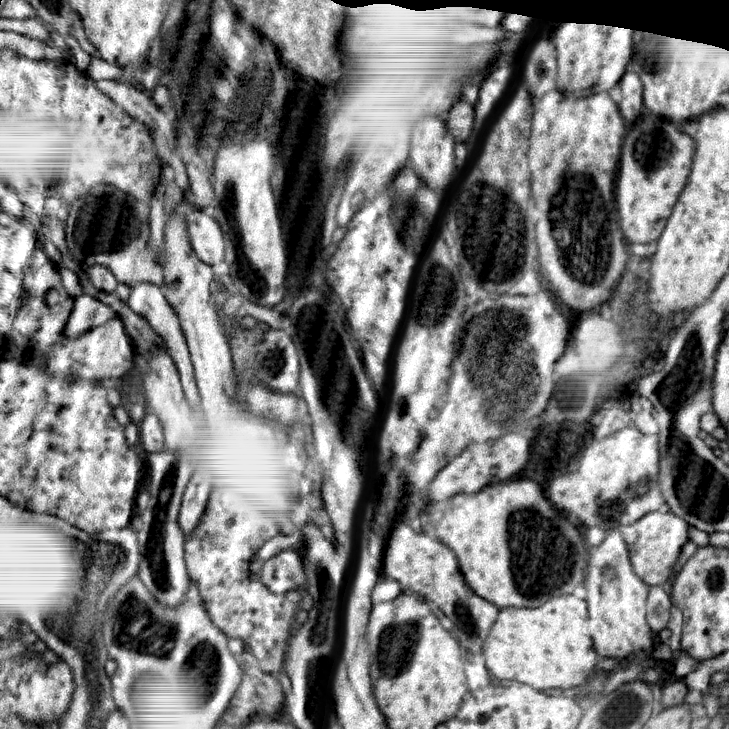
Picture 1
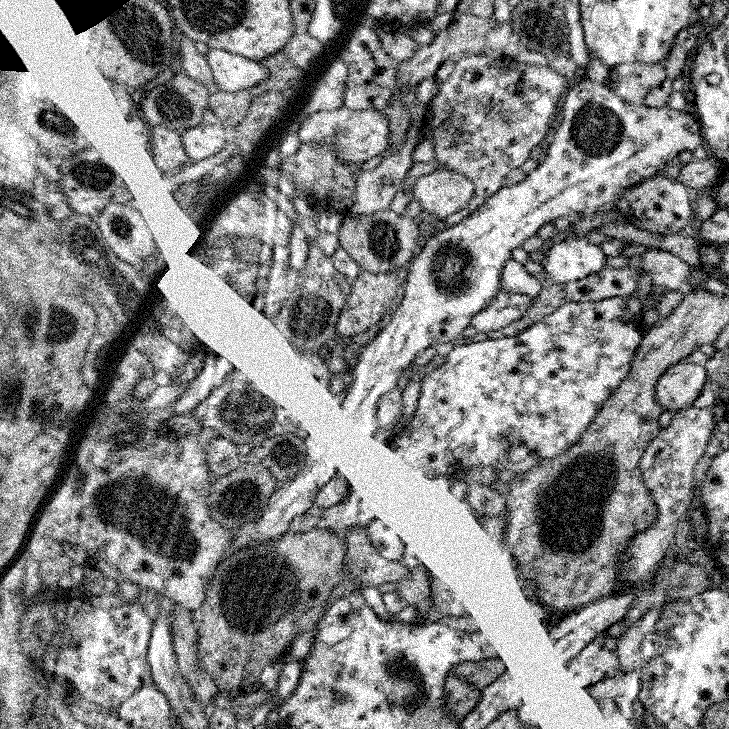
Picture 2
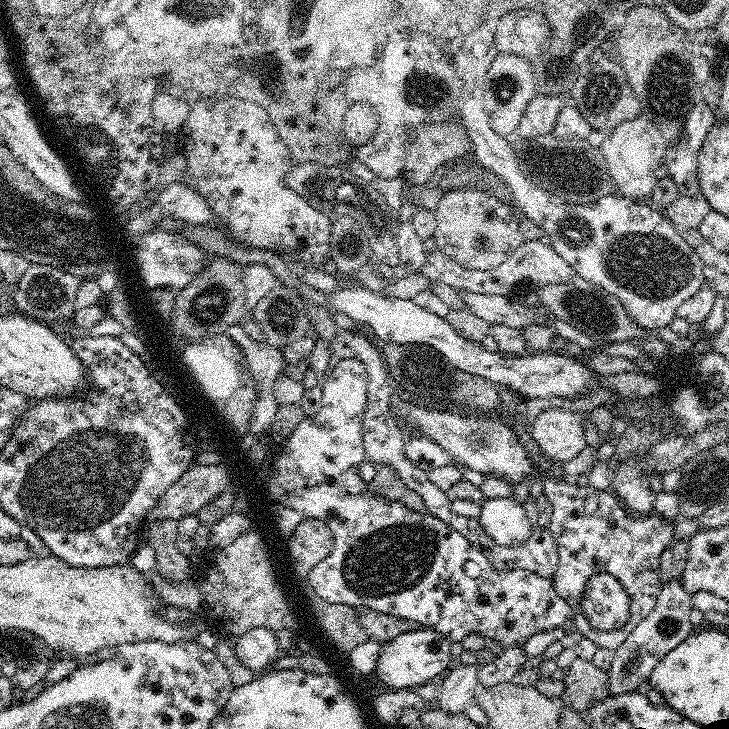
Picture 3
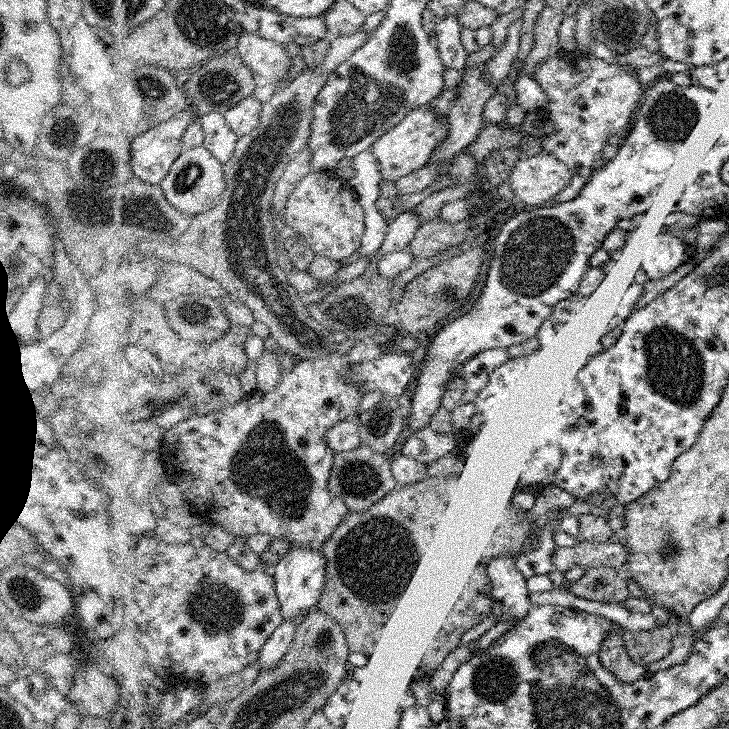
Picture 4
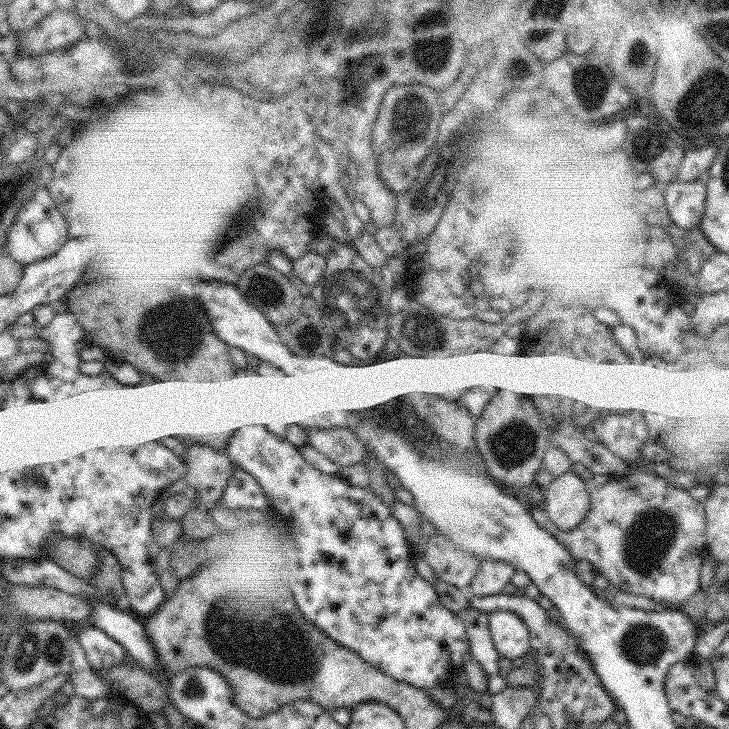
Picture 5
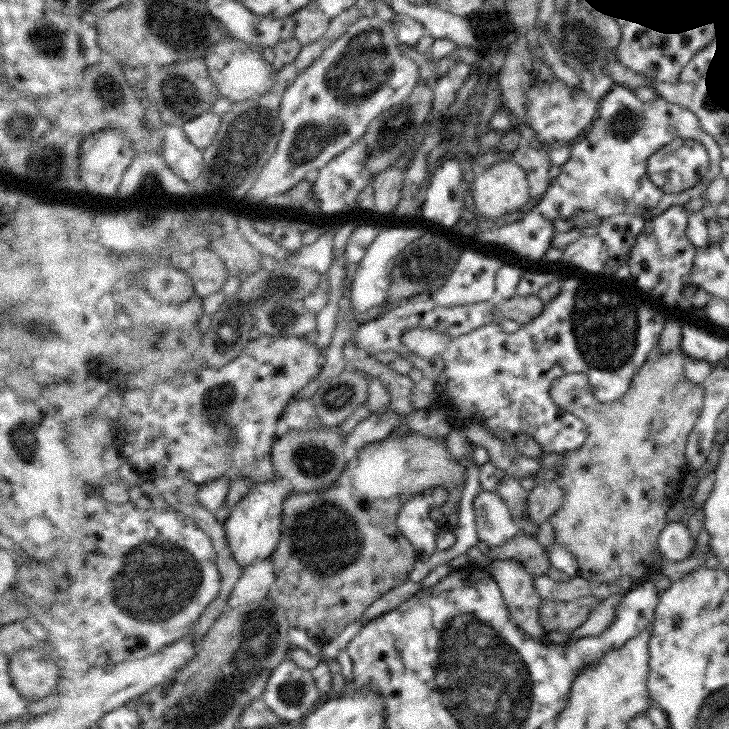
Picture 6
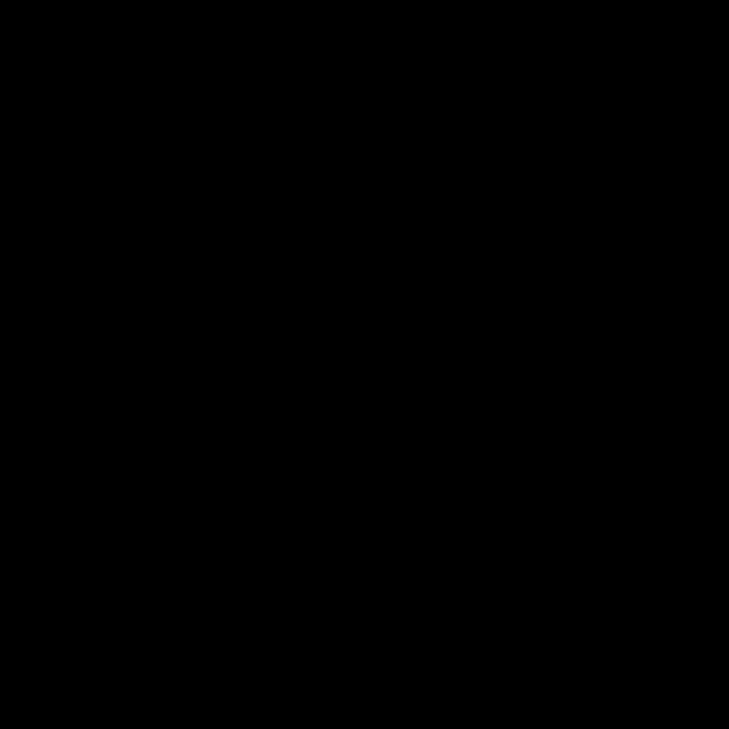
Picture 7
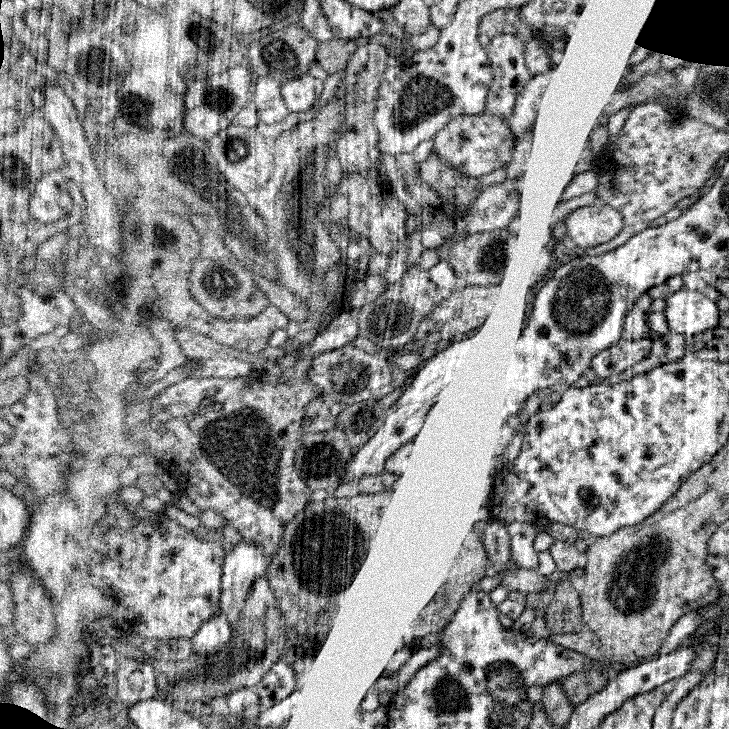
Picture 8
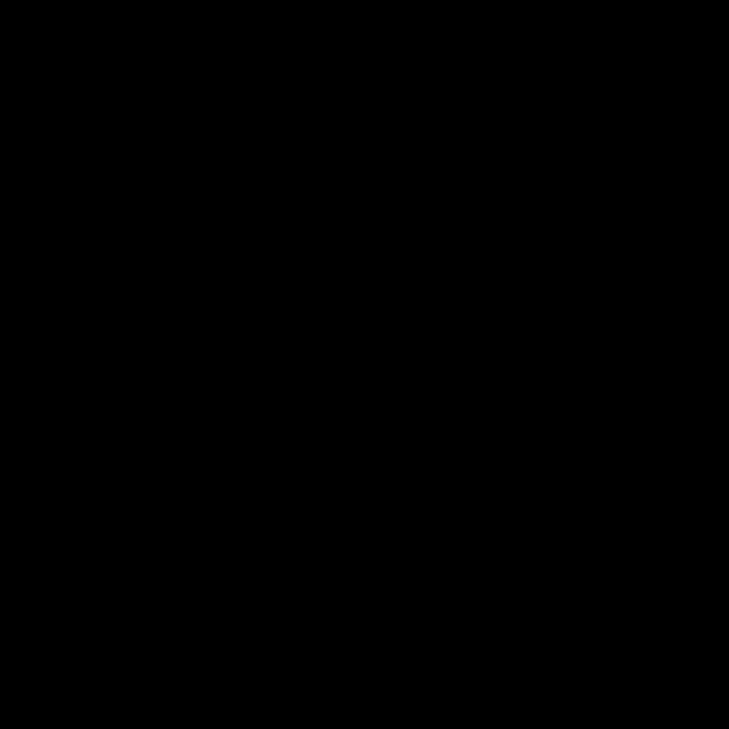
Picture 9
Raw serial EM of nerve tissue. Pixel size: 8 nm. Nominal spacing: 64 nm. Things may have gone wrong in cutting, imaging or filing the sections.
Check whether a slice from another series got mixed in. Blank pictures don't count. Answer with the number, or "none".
1

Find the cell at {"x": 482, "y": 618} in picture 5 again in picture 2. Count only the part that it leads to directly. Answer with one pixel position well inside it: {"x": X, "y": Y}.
{"x": 611, "y": 284}

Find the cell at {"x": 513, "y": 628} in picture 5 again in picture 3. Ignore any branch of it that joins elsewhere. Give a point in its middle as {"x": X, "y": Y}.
{"x": 506, "y": 524}

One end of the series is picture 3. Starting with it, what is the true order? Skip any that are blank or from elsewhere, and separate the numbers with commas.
3, 6, 4, 8, 2, 5

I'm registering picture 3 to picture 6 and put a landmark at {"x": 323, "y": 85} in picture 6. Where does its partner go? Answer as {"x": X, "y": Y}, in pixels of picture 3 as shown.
{"x": 634, "y": 234}

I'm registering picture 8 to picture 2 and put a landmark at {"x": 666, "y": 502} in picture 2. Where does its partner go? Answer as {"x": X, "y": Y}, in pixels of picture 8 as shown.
{"x": 725, "y": 583}

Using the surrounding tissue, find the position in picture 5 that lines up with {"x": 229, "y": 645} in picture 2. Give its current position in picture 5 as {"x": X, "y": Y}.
{"x": 120, "y": 313}

